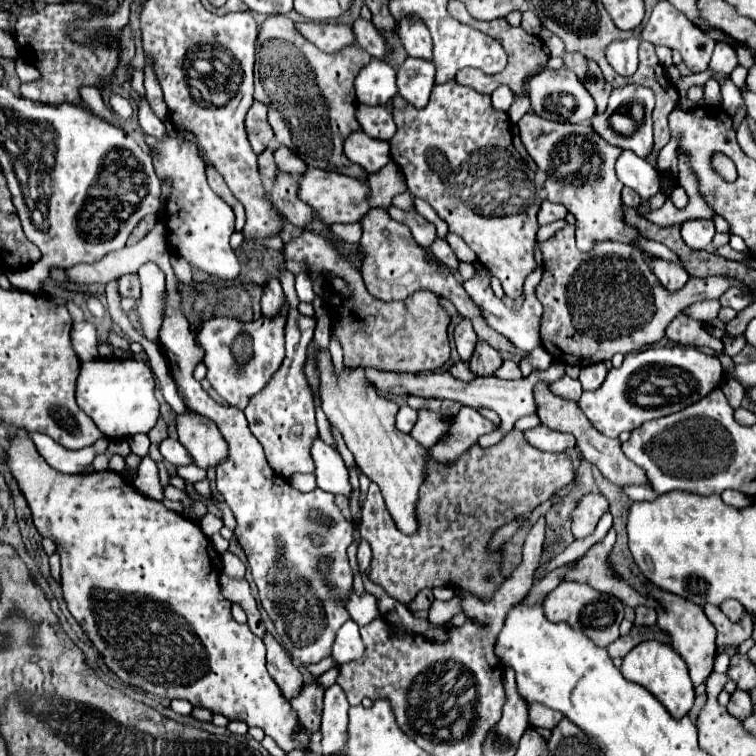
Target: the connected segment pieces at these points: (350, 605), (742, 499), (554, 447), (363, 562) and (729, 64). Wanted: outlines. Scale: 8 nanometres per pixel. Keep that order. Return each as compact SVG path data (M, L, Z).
M352 590L345 601L345 608L347 608L350 619L355 621L357 625L369 625L374 619L381 617L377 599L368 592L358 595Z
M731 489L723 493L723 499L725 499L725 503L727 503L727 505L737 507L737 509L749 507L749 505L753 503L753 499L751 499L751 497L747 497L747 495L743 495L743 493L737 493L737 491L731 491Z
M539 425L535 429L527 429L523 433L523 437L535 449L549 451L549 453L565 453L575 447L575 437L571 433L557 433L545 425Z
M365 539L359 543L357 559L359 559L359 569L361 571L365 571L369 567L369 563L371 563L371 547L369 547L369 543Z
M717 43L711 59L711 71L717 75L731 75L731 71L737 65L737 55L733 45L729 43Z

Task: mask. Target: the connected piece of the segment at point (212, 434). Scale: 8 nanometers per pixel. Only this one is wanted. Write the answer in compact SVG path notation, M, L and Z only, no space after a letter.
M187 413L177 417L177 433L181 445L191 453L193 463L201 469L217 467L227 461L229 445L221 437L217 425L199 413Z

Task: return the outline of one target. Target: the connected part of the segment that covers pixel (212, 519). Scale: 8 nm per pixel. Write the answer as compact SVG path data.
M207 513L200 521L200 527L207 537L211 537L213 534L219 532L223 526L224 523L222 518L211 513Z

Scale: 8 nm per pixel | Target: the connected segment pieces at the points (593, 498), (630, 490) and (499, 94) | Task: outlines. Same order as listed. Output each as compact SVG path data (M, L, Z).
M583 495L579 505L573 511L573 525L571 531L575 539L583 539L583 535L591 535L597 527L599 517L609 509L609 503L603 495Z
M633 485L633 487L623 487L625 493L633 499L633 501L653 501L659 497L659 493L655 493L651 487L641 487L641 485Z
M499 87L491 93L491 99L493 99L493 107L499 109L499 111L507 111L513 103L513 91L509 87Z

